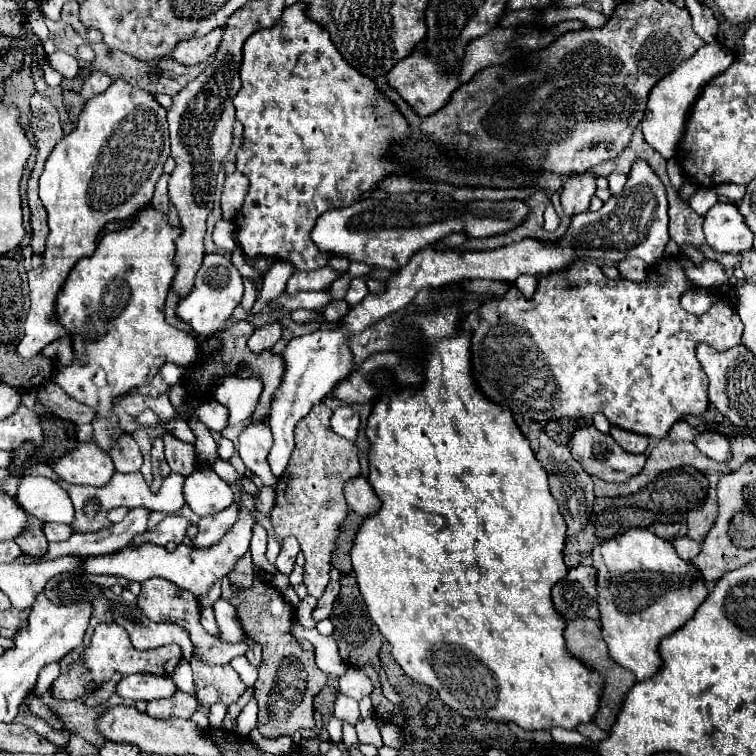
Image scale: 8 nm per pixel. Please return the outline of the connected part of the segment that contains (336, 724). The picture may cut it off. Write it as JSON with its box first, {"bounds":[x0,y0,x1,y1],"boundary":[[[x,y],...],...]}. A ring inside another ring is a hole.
{"bounds":[328,717,342,743],"boundary":[[[338,717],[330,719],[330,723],[328,723],[328,735],[330,735],[332,743],[342,741],[342,721]]]}

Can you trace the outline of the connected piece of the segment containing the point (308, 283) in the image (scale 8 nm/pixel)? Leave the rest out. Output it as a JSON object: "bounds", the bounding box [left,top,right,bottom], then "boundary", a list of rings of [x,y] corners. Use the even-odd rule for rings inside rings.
{"bounds":[286,267,342,295],"boundary":[[[330,267],[316,269],[316,271],[298,271],[290,277],[286,285],[286,293],[296,295],[300,291],[322,291],[322,289],[328,289],[330,283],[334,283],[338,277],[342,277],[342,273]]]}

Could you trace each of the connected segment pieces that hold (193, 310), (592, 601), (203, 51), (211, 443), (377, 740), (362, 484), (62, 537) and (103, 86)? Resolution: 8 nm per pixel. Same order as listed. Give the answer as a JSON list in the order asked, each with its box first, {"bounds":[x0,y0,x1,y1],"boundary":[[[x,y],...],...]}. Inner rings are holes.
[{"bounds":[178,253,244,335],"boundary":[[[208,253],[204,255],[204,263],[196,275],[192,293],[178,303],[178,315],[184,323],[188,323],[196,331],[196,335],[202,335],[202,333],[208,335],[220,329],[228,321],[232,311],[240,305],[242,295],[244,295],[242,277],[238,269],[232,265],[232,261],[222,253]]]},{"bounds":[552,565,600,621],"boundary":[[[578,565],[568,571],[568,575],[558,581],[552,589],[552,601],[566,621],[574,617],[600,619],[596,603],[596,569],[592,565]]]},{"bounds":[170,29,222,65],"boundary":[[[216,29],[204,37],[196,37],[196,39],[188,39],[188,41],[180,41],[172,51],[170,51],[170,59],[184,63],[184,65],[196,65],[206,61],[206,57],[216,53],[216,47],[220,45],[222,39],[222,29]]]},{"bounds":[188,415,218,467],"boundary":[[[192,415],[192,417],[188,419],[188,427],[190,427],[192,433],[196,435],[194,447],[196,447],[196,453],[198,453],[200,463],[212,467],[214,461],[218,459],[218,455],[216,455],[216,441],[214,441],[210,429],[208,429],[196,415]]]},{"bounds":[356,719,382,747],"boundary":[[[362,719],[356,725],[358,731],[358,741],[360,743],[372,743],[376,747],[382,747],[382,737],[380,737],[380,729],[376,727],[376,723],[372,719]]]},{"bounds":[344,477,382,519],"boundary":[[[358,477],[358,479],[352,479],[346,483],[346,489],[344,489],[344,495],[346,495],[346,501],[348,501],[348,507],[362,515],[364,519],[372,513],[376,513],[382,505],[382,501],[378,499],[378,495],[374,493],[372,485],[364,479],[364,477]]]},{"bounds":[44,523,72,541],"boundary":[[[44,523],[44,535],[48,541],[66,541],[72,535],[72,527],[60,523]]]},{"bounds":[80,71,112,99],"boundary":[[[92,71],[92,73],[84,79],[84,85],[82,85],[80,95],[82,95],[84,99],[92,99],[94,95],[106,91],[110,85],[112,85],[112,79],[110,79],[108,73],[104,73],[104,71]]]}]

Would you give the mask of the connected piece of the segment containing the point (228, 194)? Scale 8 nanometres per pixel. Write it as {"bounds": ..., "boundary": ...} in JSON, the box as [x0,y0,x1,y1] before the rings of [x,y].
{"bounds":[220,171,248,219],"boundary":[[[234,171],[234,173],[226,175],[224,191],[222,191],[222,197],[220,197],[222,217],[224,219],[234,219],[238,215],[246,193],[248,193],[248,179],[246,179],[246,175],[242,175],[240,171]]]}

